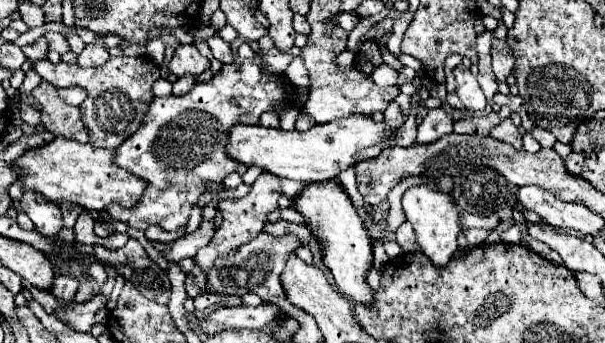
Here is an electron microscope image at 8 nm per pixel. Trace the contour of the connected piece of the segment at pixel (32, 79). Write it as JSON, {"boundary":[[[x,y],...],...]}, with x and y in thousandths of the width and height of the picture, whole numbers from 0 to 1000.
{"boundary":[[[46,201],[46,207],[43,207],[43,230],[40,230],[40,242],[36,242],[33,259],[36,259],[40,271],[50,271],[50,265],[66,242],[66,236],[69,236],[66,219],[63,219],[56,201]]]}

